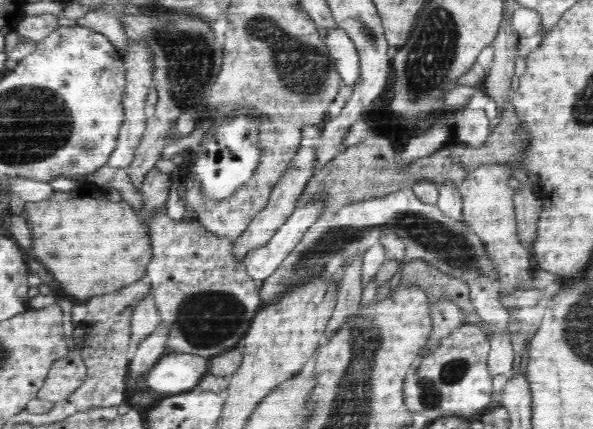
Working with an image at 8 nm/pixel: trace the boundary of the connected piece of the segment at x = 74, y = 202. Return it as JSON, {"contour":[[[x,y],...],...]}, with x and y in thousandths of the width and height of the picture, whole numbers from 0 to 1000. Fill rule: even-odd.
{"contour":[[[266,392],[255,394],[243,410],[236,431],[243,478],[236,497],[229,497],[211,469],[199,473],[185,469],[170,445],[153,455],[128,455],[128,445],[91,445],[74,469],[44,471],[40,497],[47,527],[52,534],[52,587],[49,599],[67,608],[83,632],[83,641],[101,660],[111,688],[121,690],[126,702],[145,697],[175,683],[199,678],[248,639],[248,622],[256,599],[251,538],[245,510],[268,487],[280,490],[280,469],[290,427],[288,406],[270,401]]]}

